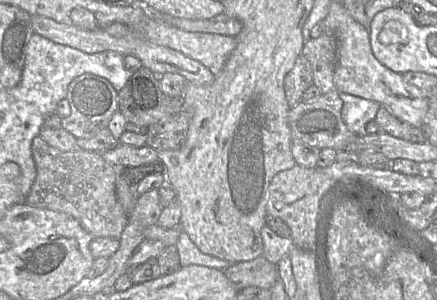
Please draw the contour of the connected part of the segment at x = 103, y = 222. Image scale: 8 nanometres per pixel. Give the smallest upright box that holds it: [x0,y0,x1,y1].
[21,135,128,239]

